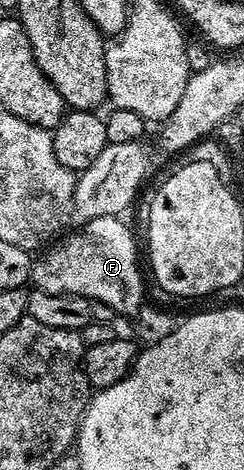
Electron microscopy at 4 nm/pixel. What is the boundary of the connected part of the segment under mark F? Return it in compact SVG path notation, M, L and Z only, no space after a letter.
M95 217L84 221L83 225L79 230L65 236L62 235L59 239L56 239L49 247L46 247L41 253L43 253L39 258L38 256L32 261L31 265L31 276L30 281L32 285L41 291L50 292L54 295L81 295L86 298L90 298L91 301L101 302L111 306L118 317L123 318L123 316L129 316L129 318L136 317L142 306L145 304L145 286L143 284L143 278L139 270L139 262L137 260L137 246L133 238L132 232L129 230L128 226L123 222L124 219L120 217Z

